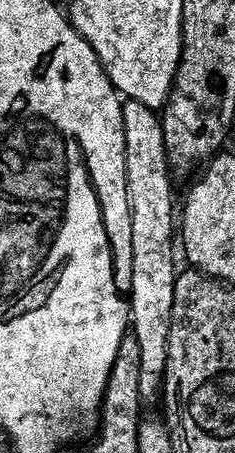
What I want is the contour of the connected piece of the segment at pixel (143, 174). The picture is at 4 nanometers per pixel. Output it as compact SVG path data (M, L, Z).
M125 100L122 104L122 131L124 132L124 166L126 167L126 195L130 207L130 247L132 248L132 292L130 294L130 331L138 339L140 378L138 391L145 402L152 401L164 384L166 351L170 335L170 307L174 303L174 283L178 265L172 262L174 245L174 209L172 213L172 181L168 178L170 166L164 146L161 114L146 107L146 103Z

